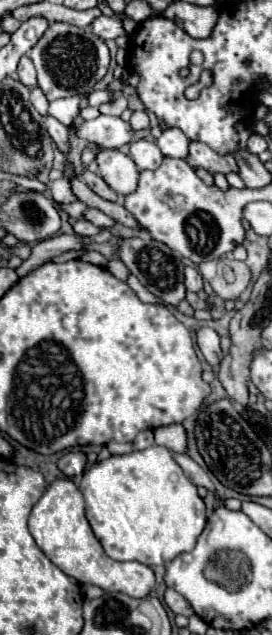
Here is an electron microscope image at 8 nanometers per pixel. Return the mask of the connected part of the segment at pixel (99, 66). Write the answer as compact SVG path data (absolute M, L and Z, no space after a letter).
M52 22L28 56L38 70L38 86L50 102L74 94L90 94L94 84L104 78L110 64L108 46L102 38L98 38L90 28L78 28L64 22Z

